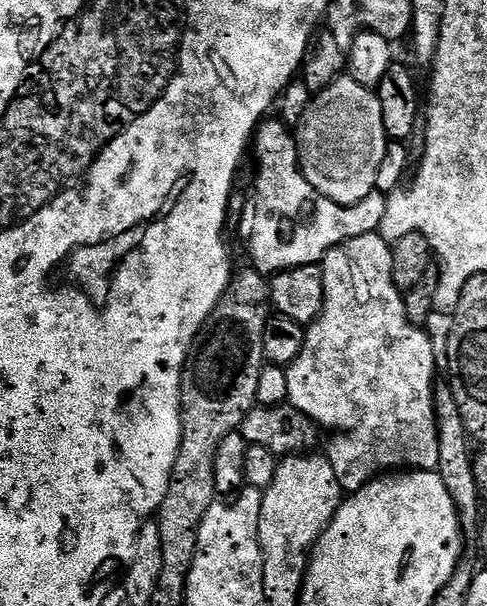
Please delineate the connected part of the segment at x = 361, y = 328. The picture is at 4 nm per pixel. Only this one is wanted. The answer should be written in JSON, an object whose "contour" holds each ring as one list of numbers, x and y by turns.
{"contour":[[371,232,358,238,350,238,327,252,322,261,324,269,324,305,320,317,307,325,304,333,302,354,294,358,292,364,287,365,286,386,288,387,287,403,294,405,302,414,306,414,321,429,329,428,332,432,341,432,344,436,336,436,328,444,326,455,330,466,334,466,334,474,338,474,338,482,345,493,351,494,362,490,370,481,381,474,391,473,393,470,415,470,430,472,438,466,438,434,436,433,436,411,434,410,434,394,438,377,436,377,436,348,430,337,424,333,425,329,419,324,412,324,406,314,404,298,394,286,392,277,392,244,376,232]]}

